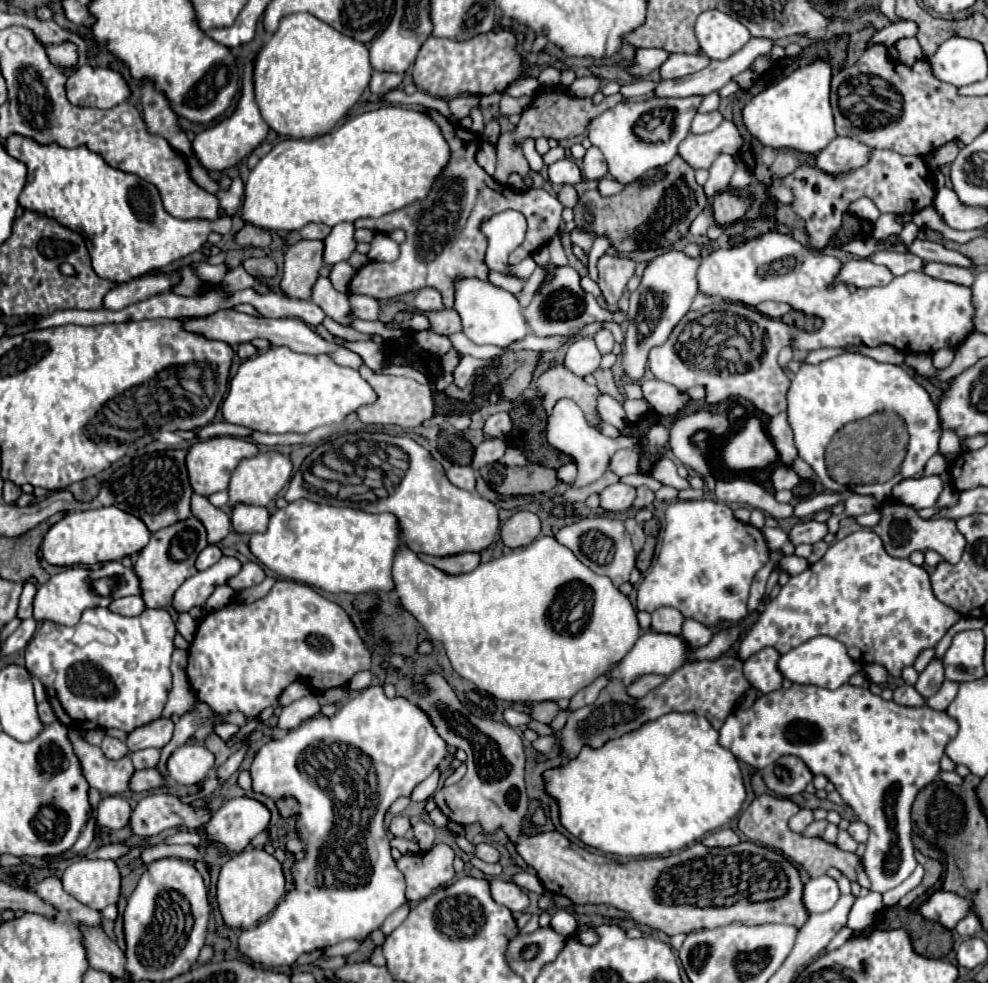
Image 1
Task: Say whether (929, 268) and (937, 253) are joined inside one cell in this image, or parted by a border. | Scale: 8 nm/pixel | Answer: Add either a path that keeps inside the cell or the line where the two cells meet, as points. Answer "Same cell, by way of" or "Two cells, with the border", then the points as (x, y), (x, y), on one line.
Two cells, with the border (924, 262), (943, 262), (946, 264), (963, 266), (964, 268), (969, 268), (974, 274)

